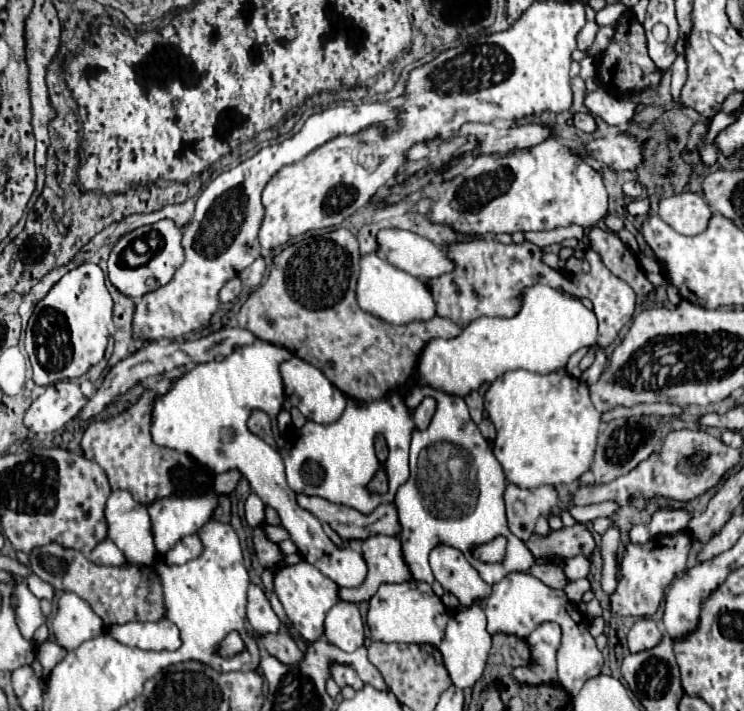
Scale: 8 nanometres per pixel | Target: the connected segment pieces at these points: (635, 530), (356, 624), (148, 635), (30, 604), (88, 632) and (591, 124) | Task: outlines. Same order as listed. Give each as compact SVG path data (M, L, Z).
M637 524L637 526L631 528L629 538L631 538L631 542L635 542L635 544L643 544L643 542L649 542L651 536L649 536L649 530L647 530L643 524Z
M337 602L325 618L323 636L345 652L353 652L363 646L363 620L355 604Z
M167 618L159 622L127 622L109 626L109 634L127 646L143 650L177 650L181 646L179 630Z
M13 582L13 598L15 598L15 620L23 634L23 638L31 640L33 632L45 624L45 616L39 608L39 598L27 588L25 582Z
M63 592L59 598L59 612L53 618L53 636L65 650L75 650L83 642L103 634L103 620L91 610L91 606L75 592Z
M575 114L575 126L587 134L595 132L597 130L597 124L595 124L595 118L591 114Z

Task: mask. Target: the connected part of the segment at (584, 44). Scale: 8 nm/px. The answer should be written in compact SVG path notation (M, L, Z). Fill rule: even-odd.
M587 22L587 24L581 28L581 32L577 34L577 48L587 50L587 48L593 44L593 40L595 40L597 30L599 30L599 26L597 26L595 22Z

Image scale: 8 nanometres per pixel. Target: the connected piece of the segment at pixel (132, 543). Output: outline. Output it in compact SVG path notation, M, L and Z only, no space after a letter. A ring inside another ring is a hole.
M113 490L107 504L105 504L105 518L107 518L107 536L115 542L115 546L125 554L129 564L153 564L157 558L153 536L151 536L151 520L145 506L139 506L125 490Z

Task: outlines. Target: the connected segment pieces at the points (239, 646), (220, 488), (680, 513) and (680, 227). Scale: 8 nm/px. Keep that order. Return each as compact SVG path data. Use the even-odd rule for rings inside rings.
M231 632L231 634L221 642L221 646L219 646L219 652L221 652L223 656L237 654L239 650L243 650L243 642L241 642L239 634L235 634L235 632Z
M231 470L231 472L225 472L225 474L217 474L213 478L213 490L217 494L231 494L239 482L241 474L237 470Z
M659 510L651 518L651 536L683 532L689 520L691 516L685 510Z
M677 194L659 202L659 216L679 234L695 236L707 230L711 208L699 194Z

